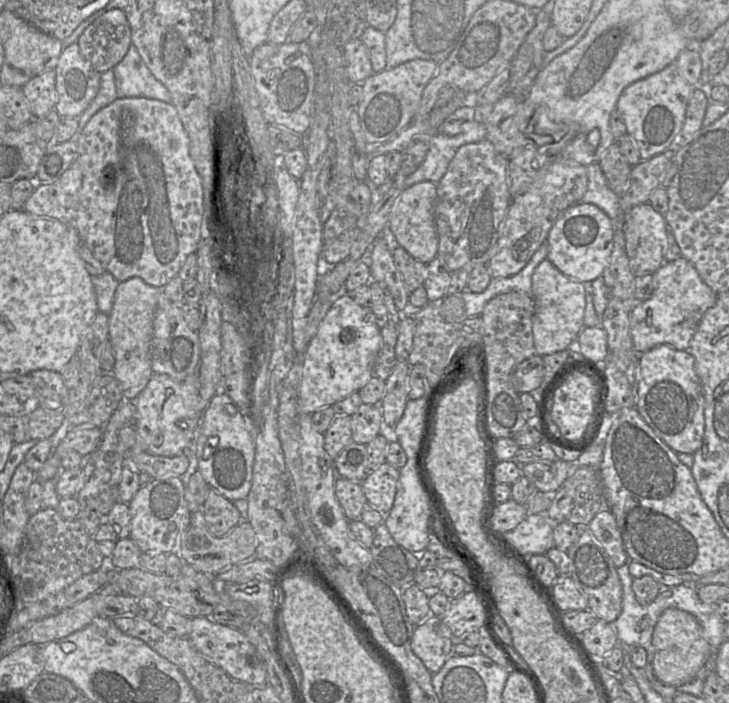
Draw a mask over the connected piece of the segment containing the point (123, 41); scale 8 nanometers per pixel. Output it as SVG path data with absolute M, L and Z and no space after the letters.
M113 8L96 18L78 37L81 55L103 73L114 68L131 45L131 29L124 10Z

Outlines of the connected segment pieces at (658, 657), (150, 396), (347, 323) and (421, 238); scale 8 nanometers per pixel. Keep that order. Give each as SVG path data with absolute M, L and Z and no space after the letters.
M668 608L662 612L654 627L652 645L654 675L669 686L680 686L691 681L710 655L710 645L703 637L697 619L677 608Z
M197 371L181 382L166 374L153 373L146 387L134 400L137 410L136 431L142 448L159 456L175 456L194 443L203 412L199 411Z
M342 292L302 355L302 379L298 386L299 411L313 414L359 392L374 376L374 365L381 348L381 328L376 325L371 310L358 305L347 292Z
M422 181L406 187L395 202L388 219L388 226L399 246L426 265L437 257L438 252L438 236L434 221L436 191L437 185L431 181Z

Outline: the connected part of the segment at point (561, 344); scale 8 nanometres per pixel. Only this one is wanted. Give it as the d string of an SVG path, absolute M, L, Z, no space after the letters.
M544 259L532 275L531 294L535 302L533 315L533 338L535 355L545 356L575 346L584 328L586 292L581 282L571 280L548 259Z

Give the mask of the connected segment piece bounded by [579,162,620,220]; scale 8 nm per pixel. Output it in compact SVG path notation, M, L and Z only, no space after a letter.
M599 163L587 166L588 188L579 203L594 204L611 220L619 220L620 197L608 186Z

